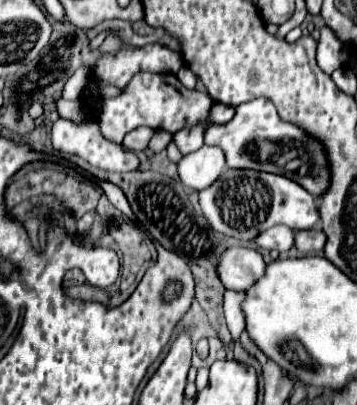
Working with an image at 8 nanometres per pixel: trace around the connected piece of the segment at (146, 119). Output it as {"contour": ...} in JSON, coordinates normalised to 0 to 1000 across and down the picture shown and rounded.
{"contour":[[[398,175],[364,195],[364,205],[342,220],[336,235],[275,249],[269,294],[275,294],[280,323],[286,323],[286,333],[297,333],[297,343],[308,343],[319,353],[342,353],[353,328],[375,323],[381,314],[398,314],[398,309],[493,328],[521,309],[566,299],[577,289],[577,279],[588,274],[588,264],[594,264],[588,240],[560,240],[560,230],[549,220],[504,220],[476,185]]]}

